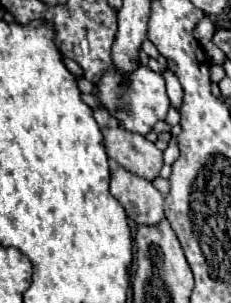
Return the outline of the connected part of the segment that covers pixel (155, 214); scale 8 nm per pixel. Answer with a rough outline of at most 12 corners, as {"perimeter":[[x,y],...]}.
{"perimeter":[[125,168],[111,176],[111,194],[137,226],[165,218],[163,196]]}

